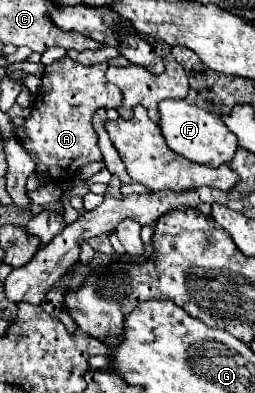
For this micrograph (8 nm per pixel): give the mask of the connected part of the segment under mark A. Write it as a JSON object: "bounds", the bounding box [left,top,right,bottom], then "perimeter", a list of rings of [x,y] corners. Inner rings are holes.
{"bounds":[16,57,120,183],"perimeter":[[[68,57],[46,65],[42,75],[42,87],[36,95],[36,101],[32,103],[32,115],[26,119],[24,127],[16,127],[32,159],[40,159],[46,163],[50,179],[54,183],[72,179],[74,173],[78,173],[80,167],[86,163],[102,161],[98,139],[92,127],[92,115],[100,107],[120,105],[120,89],[106,81],[106,69],[108,63],[80,65]]]}

